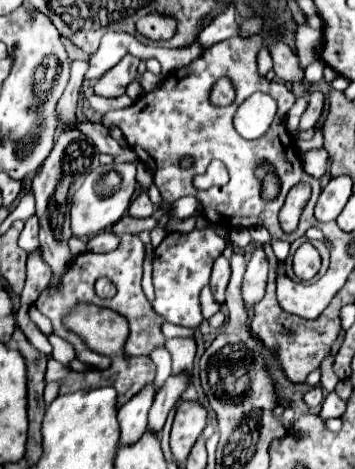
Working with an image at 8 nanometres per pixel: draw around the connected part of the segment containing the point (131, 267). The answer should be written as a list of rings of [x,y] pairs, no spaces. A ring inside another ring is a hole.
[[[120,235],[120,247],[110,251],[110,253],[92,253],[92,251],[86,251],[82,255],[78,255],[72,263],[72,267],[68,269],[68,273],[64,275],[64,281],[58,289],[46,289],[38,301],[36,301],[36,309],[46,315],[52,325],[54,325],[54,333],[60,335],[60,337],[68,337],[70,343],[74,345],[76,349],[76,355],[80,361],[84,363],[90,363],[98,369],[108,369],[110,367],[110,359],[108,357],[98,357],[94,351],[88,351],[88,347],[84,347],[84,341],[78,339],[78,335],[72,335],[72,331],[68,331],[64,325],[62,325],[62,319],[64,315],[70,313],[70,309],[78,303],[92,303],[92,305],[98,305],[98,307],[104,307],[104,309],[112,309],[112,311],[118,311],[120,315],[124,315],[128,319],[128,325],[130,325],[130,335],[125,344],[125,351],[129,355],[148,356],[154,348],[158,346],[164,346],[164,335],[162,335],[162,317],[156,315],[152,311],[152,305],[150,301],[146,299],[142,287],[140,287],[140,281],[142,281],[142,261],[144,261],[144,243],[140,241],[140,237],[136,235]],[[96,277],[108,277],[118,293],[116,297],[112,299],[98,299],[96,293],[94,293],[94,281]]]

